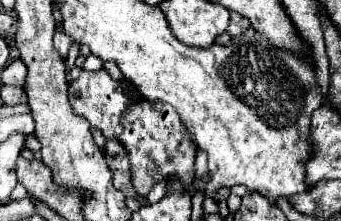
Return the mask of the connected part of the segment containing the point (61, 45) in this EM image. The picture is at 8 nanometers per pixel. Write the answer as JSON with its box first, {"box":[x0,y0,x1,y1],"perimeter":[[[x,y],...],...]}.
{"box":[53,23,71,57],"perimeter":[[[57,23],[57,33],[53,37],[53,43],[55,43],[55,49],[61,53],[61,57],[67,57],[67,51],[71,47],[71,37],[67,37],[67,33],[63,33],[61,23]]]}

